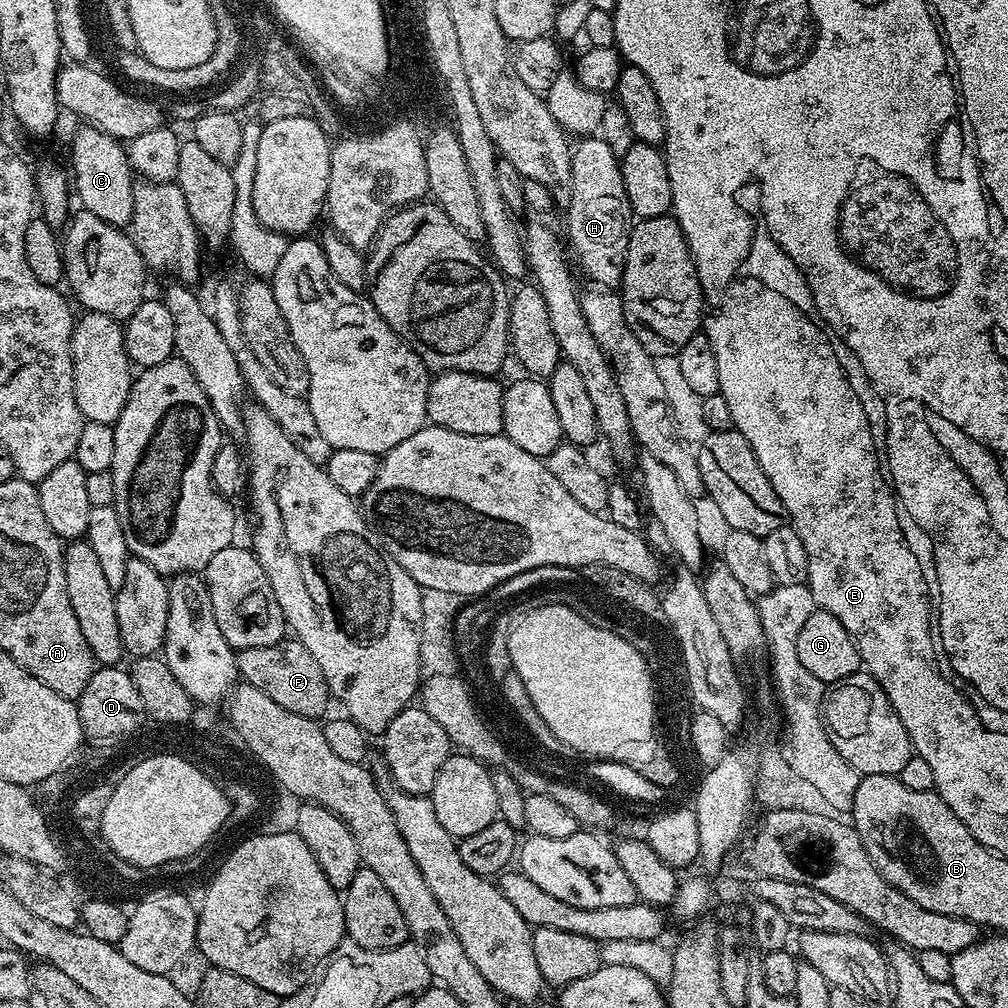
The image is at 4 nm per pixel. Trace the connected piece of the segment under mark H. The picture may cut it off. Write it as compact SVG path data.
M584 138L577 144L580 145L572 148L572 196L566 205L569 240L567 243L570 245L571 255L572 252L576 255L581 270L592 279L589 281L593 285L612 290L619 285L624 273L632 207L628 205L626 198L626 186L622 182L620 173L620 160L616 158L606 142L601 138Z

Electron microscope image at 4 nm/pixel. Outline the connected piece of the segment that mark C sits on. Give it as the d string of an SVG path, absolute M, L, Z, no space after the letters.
M80 126L72 140L72 168L74 196L80 199L79 207L102 218L102 222L123 229L134 214L134 173L125 145L110 134L91 126Z

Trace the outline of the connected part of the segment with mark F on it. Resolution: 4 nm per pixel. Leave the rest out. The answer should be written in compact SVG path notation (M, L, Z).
M295 638L279 640L274 646L239 649L236 652L236 670L243 683L262 690L266 698L278 702L278 706L290 710L290 714L302 714L316 720L325 715L323 712L330 705L328 683L322 669L318 662L314 662L314 654L310 654L310 650Z

